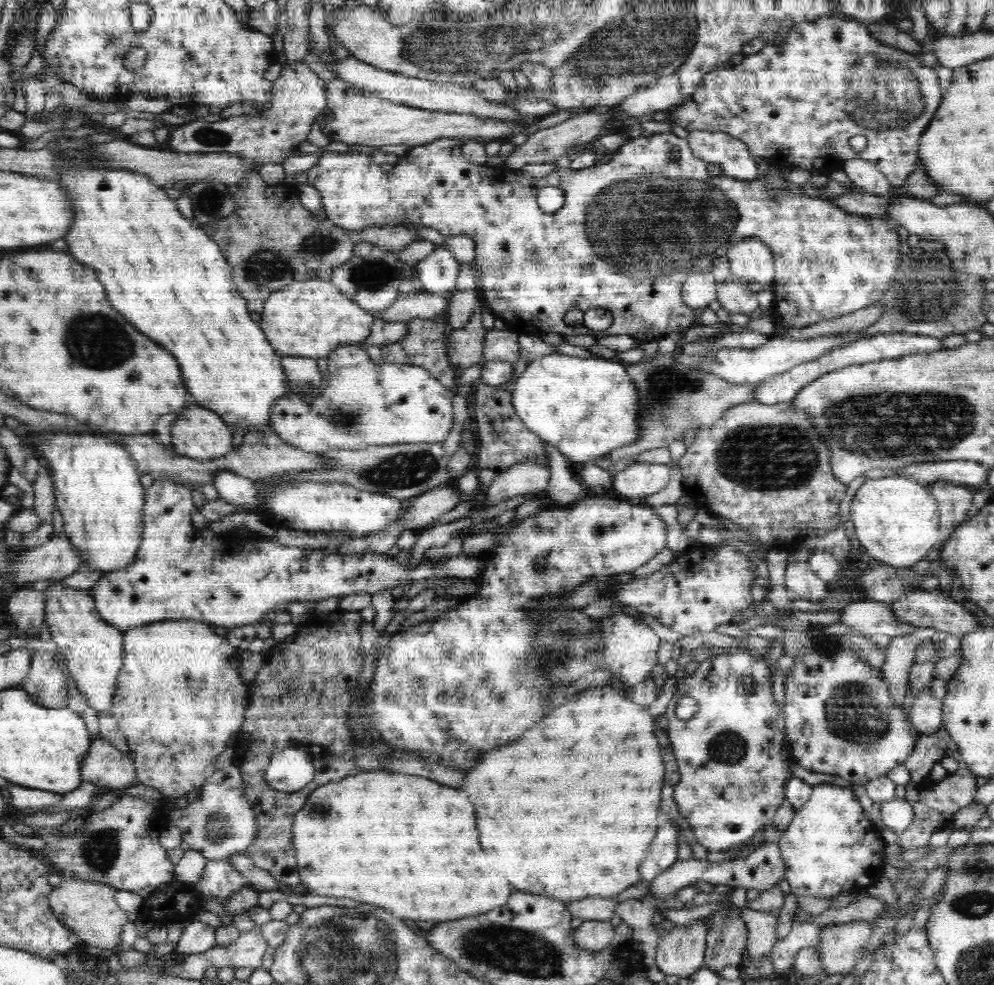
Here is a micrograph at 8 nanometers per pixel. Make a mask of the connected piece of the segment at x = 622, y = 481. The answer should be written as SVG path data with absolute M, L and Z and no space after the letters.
M632 462L616 473L612 488L625 500L644 498L668 486L670 470L669 465Z

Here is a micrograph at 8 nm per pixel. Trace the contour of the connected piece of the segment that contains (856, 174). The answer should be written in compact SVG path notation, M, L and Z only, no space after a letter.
M866 159L848 160L842 170L850 177L852 186L862 189L864 193L889 196L890 182L873 162Z

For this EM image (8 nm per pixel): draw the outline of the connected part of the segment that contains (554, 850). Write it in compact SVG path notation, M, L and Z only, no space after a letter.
M607 686L588 688L580 692L578 696L570 698L566 704L560 708L552 710L552 714L546 716L544 722L536 722L520 742L512 742L512 746L502 746L500 750L492 750L492 754L484 754L480 760L480 766L472 770L472 774L466 774L464 784L458 790L464 790L468 794L468 802L474 802L476 806L476 824L480 830L480 844L486 854L480 858L496 858L496 870L508 876L508 882L522 892L530 894L544 894L545 897L568 903L586 897L615 897L629 886L640 882L639 864L646 856L646 851L657 833L658 828L658 806L660 806L660 790L664 786L664 776L662 776L662 758L660 758L660 744L654 736L654 720L650 714L636 706L626 692L614 690Z

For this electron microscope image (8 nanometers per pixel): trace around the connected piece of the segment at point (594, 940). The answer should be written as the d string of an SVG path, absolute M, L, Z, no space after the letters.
M585 920L574 932L574 942L580 950L606 950L615 935L610 921Z

